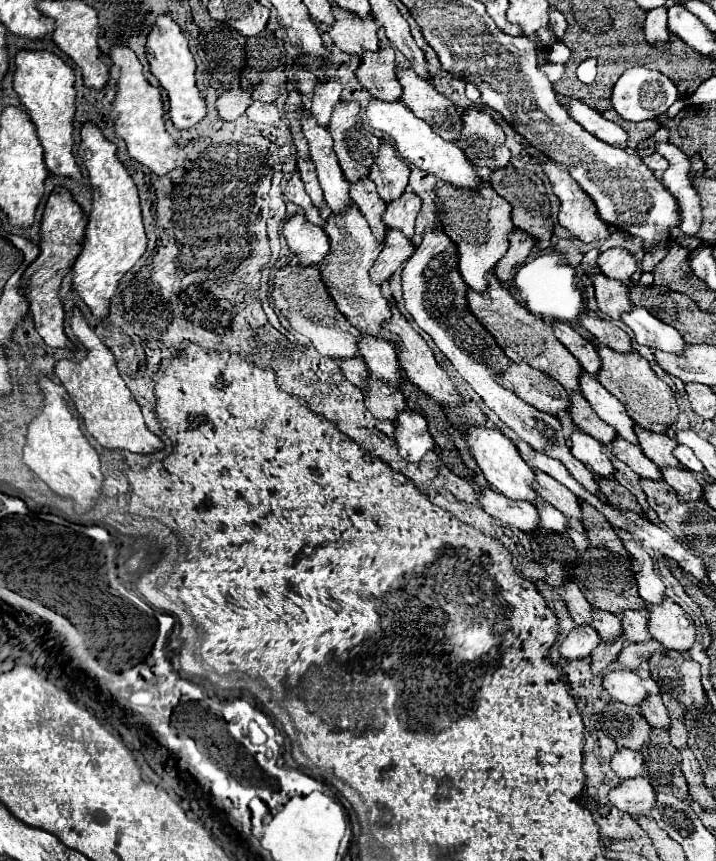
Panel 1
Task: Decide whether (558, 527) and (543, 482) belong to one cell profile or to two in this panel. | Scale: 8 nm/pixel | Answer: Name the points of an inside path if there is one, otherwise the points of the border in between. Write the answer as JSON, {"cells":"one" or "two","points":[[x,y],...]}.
{"cells":"two","points":[[537,497],[543,498],[545,501],[548,501],[548,504],[553,505],[555,509],[558,509],[566,517]]}

